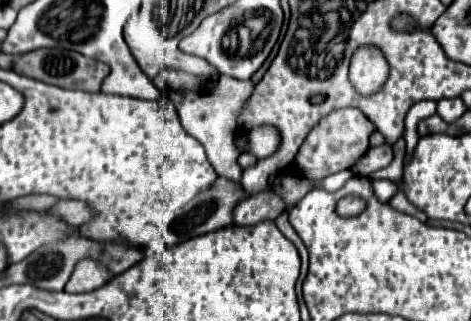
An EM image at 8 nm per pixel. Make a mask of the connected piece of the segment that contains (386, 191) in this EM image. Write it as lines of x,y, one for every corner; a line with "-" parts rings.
375,180
371,186
373,186
377,200
381,200
381,202
387,202
397,192
397,184
391,180

